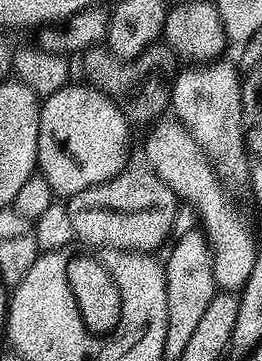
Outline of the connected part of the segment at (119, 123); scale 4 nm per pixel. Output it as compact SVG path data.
M89 85L62 87L58 92L43 98L40 103L37 170L46 178L48 185L52 185L55 196L78 195L84 189L114 179L127 170L126 158L130 155L130 131L132 131L131 124L126 122L120 109L103 91L98 91Z

